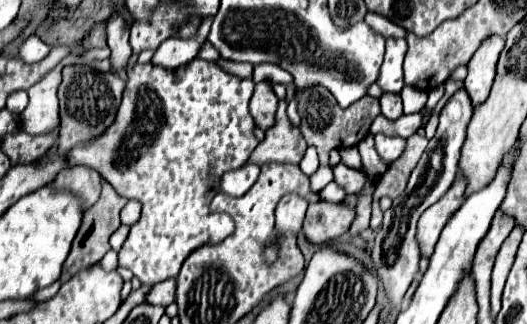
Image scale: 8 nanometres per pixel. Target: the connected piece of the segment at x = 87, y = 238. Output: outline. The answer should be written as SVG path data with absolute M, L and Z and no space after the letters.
M103 181L101 197L99 197L99 201L93 207L89 207L85 211L83 223L81 223L81 227L77 231L77 237L75 237L73 247L71 247L71 253L69 253L67 261L63 263L63 271L61 271L61 277L59 277L61 283L69 281L77 271L81 271L85 267L91 267L91 265L95 265L95 263L99 263L103 259L103 255L111 249L111 245L109 245L111 233L117 231L117 227L121 225L119 223L119 213L125 207L125 203L127 203L127 199L121 197L121 195L117 195L117 191L107 181Z

